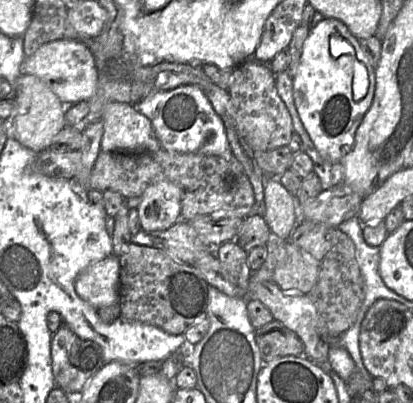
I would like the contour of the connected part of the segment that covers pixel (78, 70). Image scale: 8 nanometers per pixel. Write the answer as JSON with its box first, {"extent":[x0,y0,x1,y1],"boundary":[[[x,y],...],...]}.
{"extent":[21,39,97,105],"boundary":[[[59,39],[41,45],[37,51],[25,57],[21,74],[38,77],[53,91],[64,105],[73,105],[93,96],[97,86],[97,69],[94,55],[82,41]]]}

